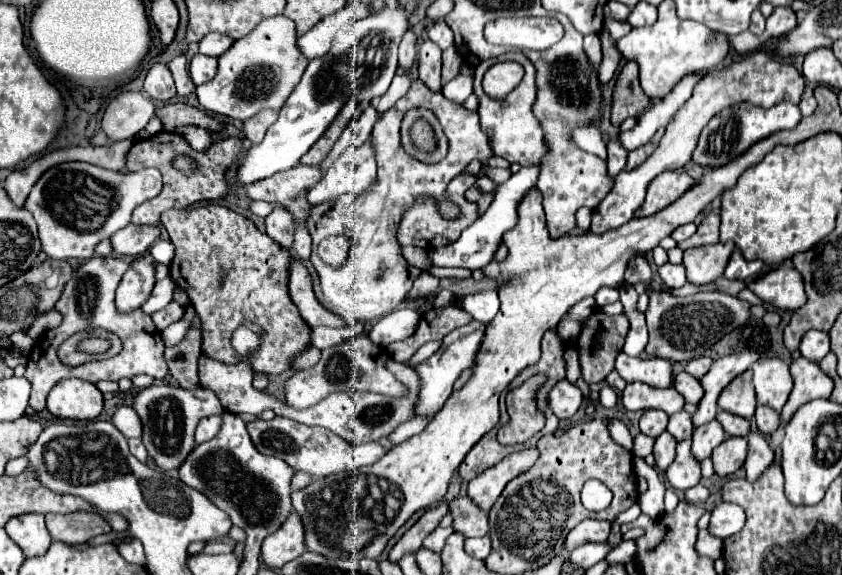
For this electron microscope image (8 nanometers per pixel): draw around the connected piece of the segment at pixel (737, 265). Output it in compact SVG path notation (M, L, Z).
M734 250L732 252L732 256L730 256L730 262L728 262L728 266L726 266L726 270L724 270L724 278L728 278L728 280L746 280L746 278L750 278L750 276L754 276L754 274L758 274L760 270L762 270L762 262L760 260L754 260L754 262L748 262L748 260L744 260L744 256L740 254L740 250Z

